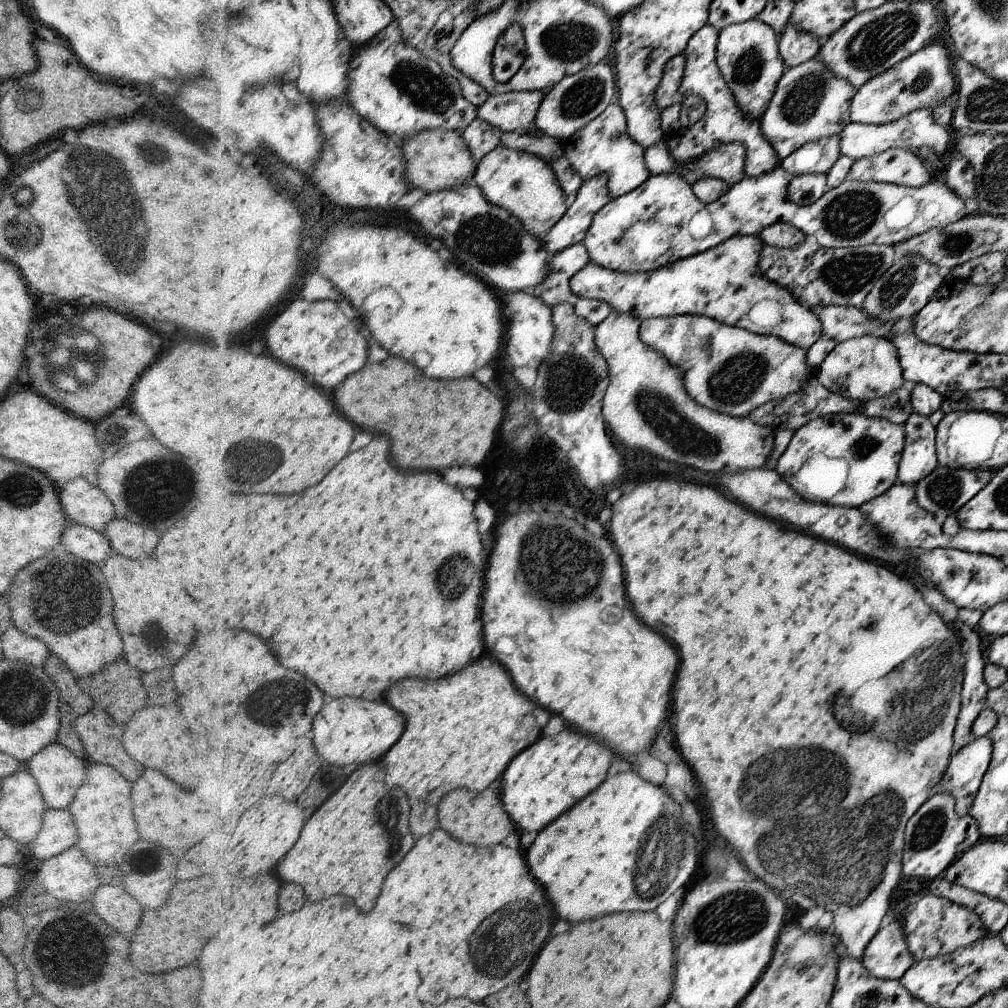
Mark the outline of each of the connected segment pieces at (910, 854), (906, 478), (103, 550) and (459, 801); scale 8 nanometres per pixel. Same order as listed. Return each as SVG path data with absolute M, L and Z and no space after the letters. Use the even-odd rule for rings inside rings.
M934 794L907 822L904 838L904 874L910 878L925 878L933 881L940 878L952 864L982 837L976 820L969 814L956 814L956 800L950 794Z
M911 413L906 426L906 447L899 465L899 482L918 484L939 467L935 449L936 427L926 416Z
M69 523L62 534L59 546L69 552L96 564L104 564L112 555L108 538L103 533L78 523Z
M493 782L483 791L459 788L447 794L440 804L441 827L458 840L472 846L485 847L500 844L517 829L502 804L500 782Z

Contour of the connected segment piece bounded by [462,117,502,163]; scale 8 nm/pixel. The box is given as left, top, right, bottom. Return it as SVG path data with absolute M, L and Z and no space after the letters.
M478 117L466 126L462 133L464 144L468 146L472 158L475 158L477 163L500 145L500 135L502 135L501 130L490 126L488 122L484 122Z

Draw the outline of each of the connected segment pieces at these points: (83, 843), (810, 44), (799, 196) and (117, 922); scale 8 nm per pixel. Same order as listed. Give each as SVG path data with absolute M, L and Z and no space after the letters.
M91 764L85 770L84 784L67 808L78 831L78 848L96 867L119 866L128 850L141 838L133 813L132 785L112 766Z
M791 22L782 30L782 34L779 34L779 53L786 63L786 69L800 66L816 57L821 44L821 40L810 36L808 32L802 32Z
M827 174L794 177L787 185L787 197L798 206L813 206L827 192Z
M100 885L90 901L94 912L125 937L131 937L141 921L144 909L126 891L123 885Z

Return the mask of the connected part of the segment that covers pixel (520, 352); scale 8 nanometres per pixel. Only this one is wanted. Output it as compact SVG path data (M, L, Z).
M528 292L502 293L500 298L504 298L504 314L509 314L506 356L510 358L513 368L532 366L534 370L540 370L544 360L552 354L552 338L555 338L554 312L551 306Z

